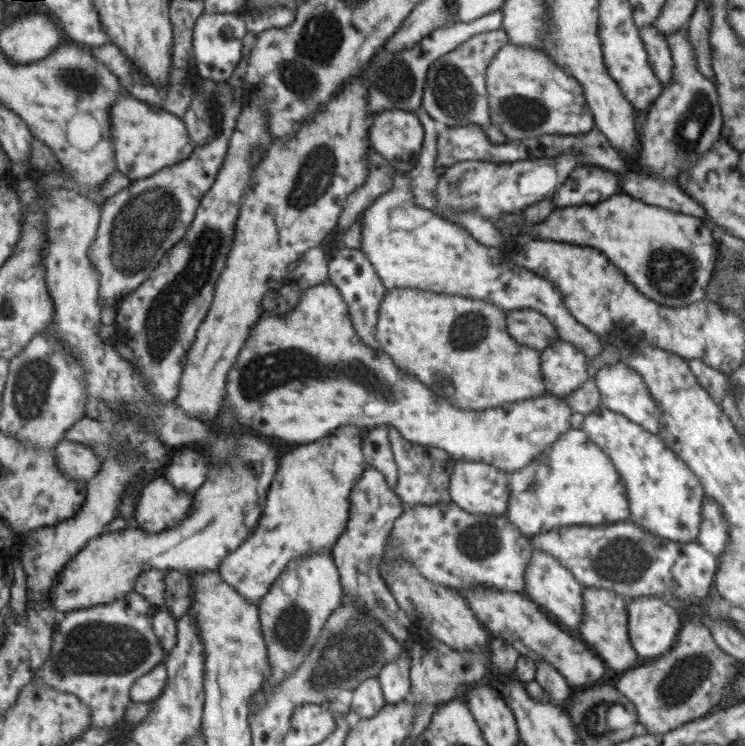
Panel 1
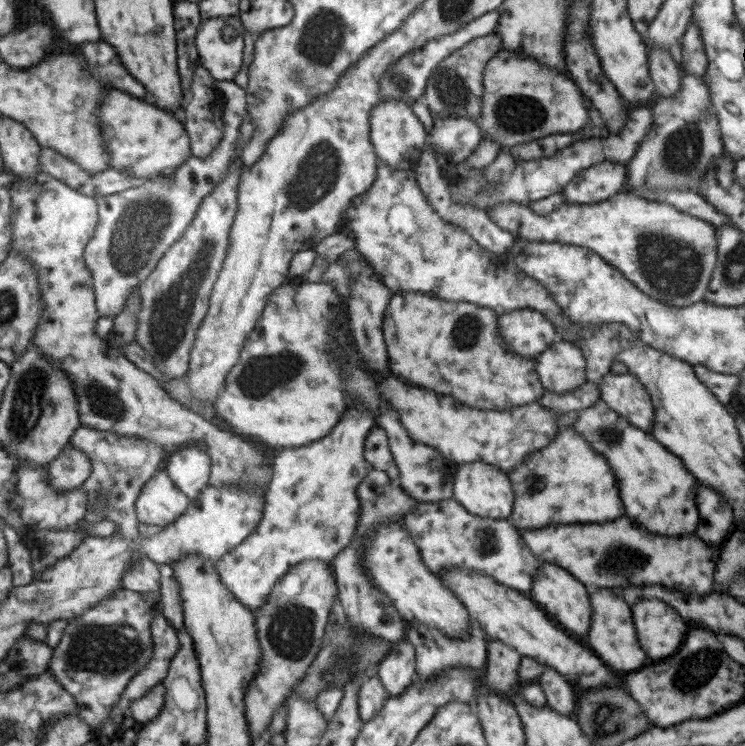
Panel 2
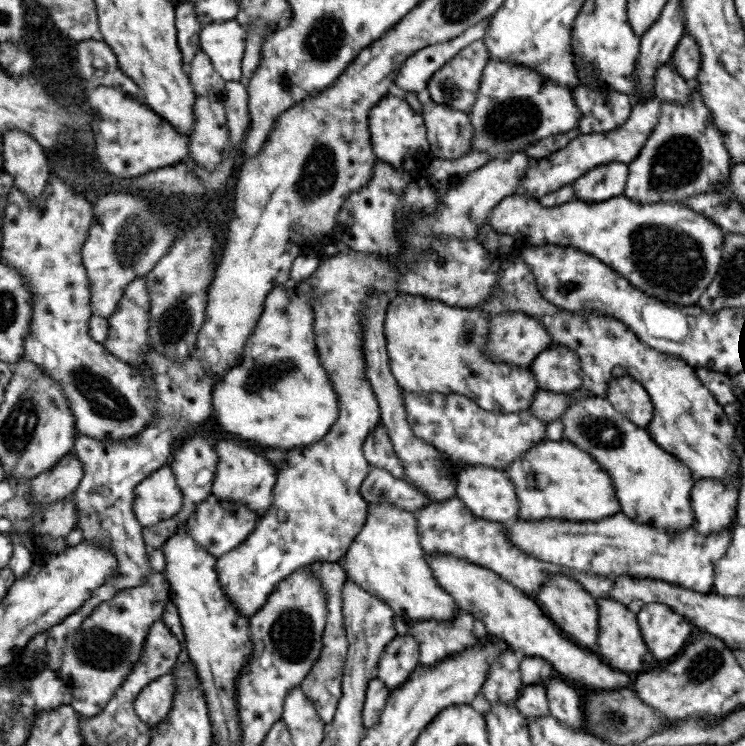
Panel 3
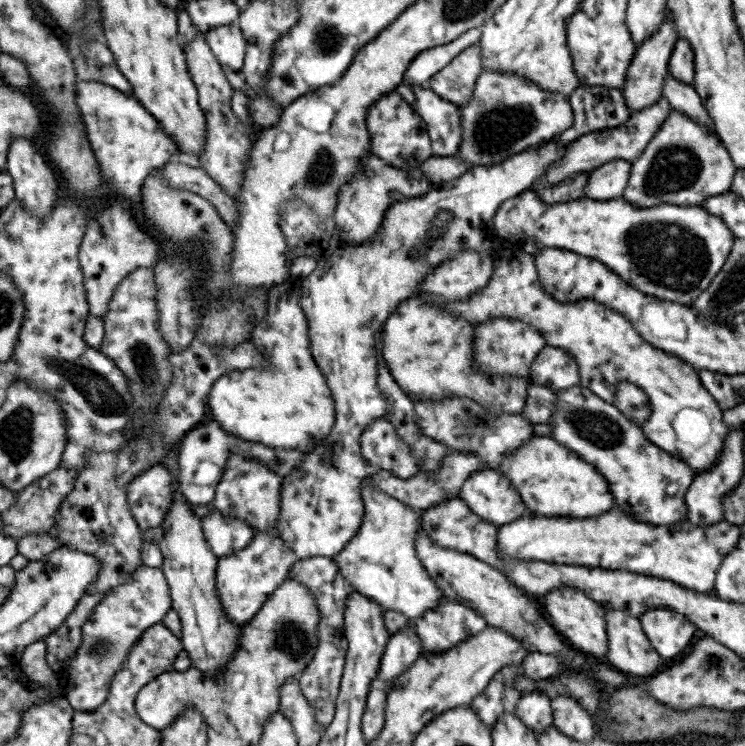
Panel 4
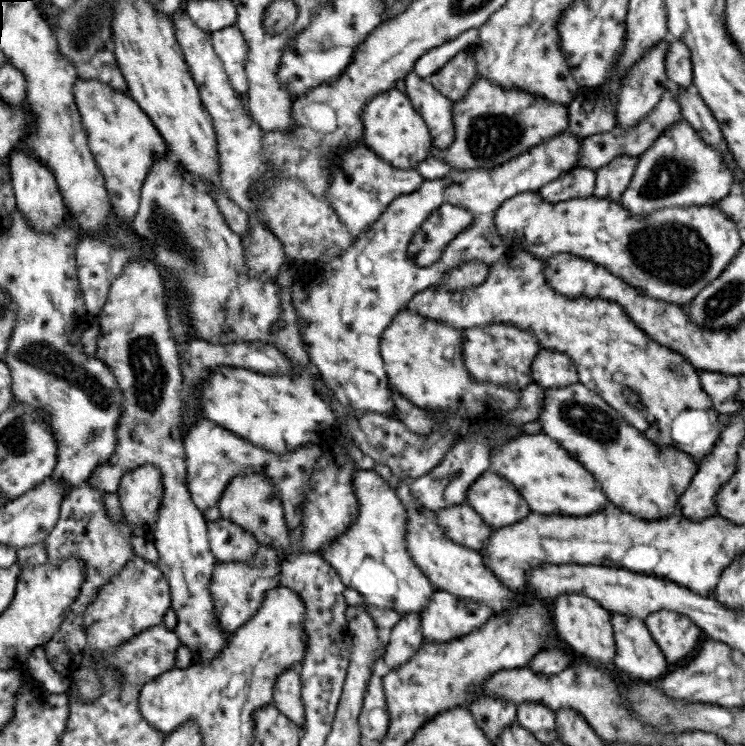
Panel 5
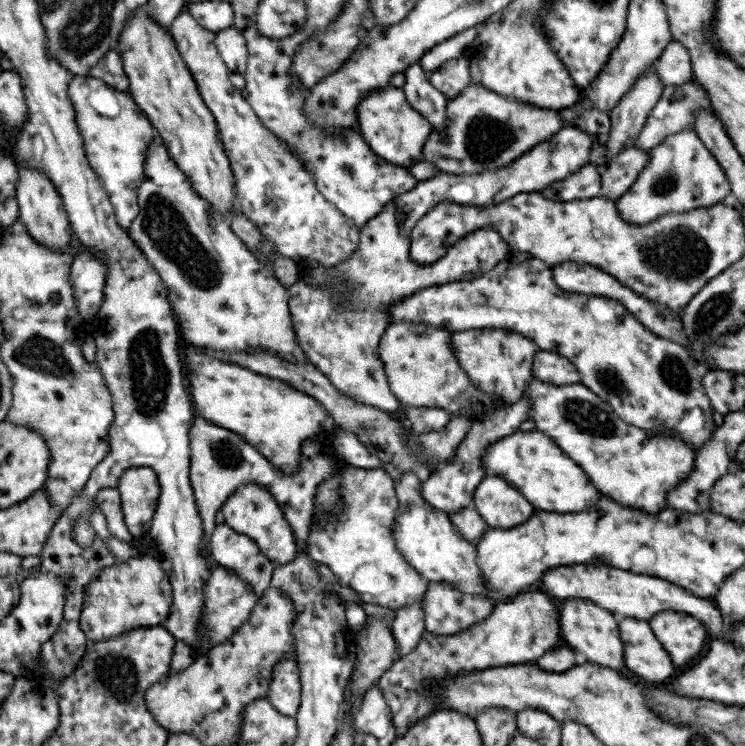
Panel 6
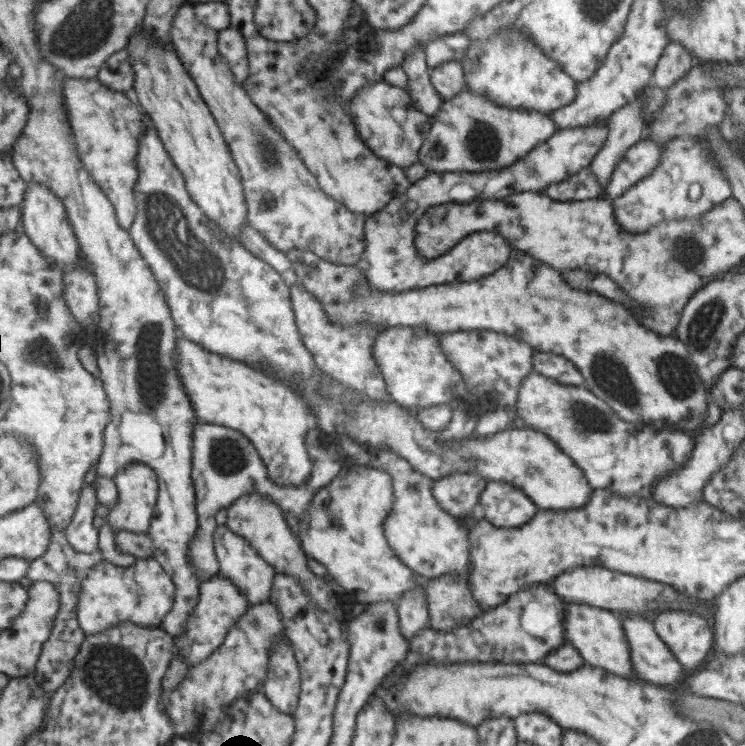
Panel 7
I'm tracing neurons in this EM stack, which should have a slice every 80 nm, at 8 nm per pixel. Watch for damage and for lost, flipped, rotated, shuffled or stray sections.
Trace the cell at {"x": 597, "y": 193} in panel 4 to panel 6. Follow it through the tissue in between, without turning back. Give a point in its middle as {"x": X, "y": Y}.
{"x": 619, "y": 176}

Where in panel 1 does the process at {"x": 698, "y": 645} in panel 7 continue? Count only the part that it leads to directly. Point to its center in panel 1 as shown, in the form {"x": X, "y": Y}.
{"x": 652, "y": 626}

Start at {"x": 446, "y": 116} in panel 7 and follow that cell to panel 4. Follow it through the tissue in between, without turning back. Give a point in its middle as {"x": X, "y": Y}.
{"x": 508, "y": 115}

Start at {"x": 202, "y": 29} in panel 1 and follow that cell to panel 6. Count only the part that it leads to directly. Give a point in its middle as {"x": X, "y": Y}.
{"x": 232, "y": 46}

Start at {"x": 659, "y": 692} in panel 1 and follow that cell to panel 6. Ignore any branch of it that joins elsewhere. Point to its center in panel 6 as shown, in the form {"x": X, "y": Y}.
{"x": 728, "y": 674}

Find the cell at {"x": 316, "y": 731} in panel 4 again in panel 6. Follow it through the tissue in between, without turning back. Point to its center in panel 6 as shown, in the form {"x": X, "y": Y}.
{"x": 284, "y": 689}

